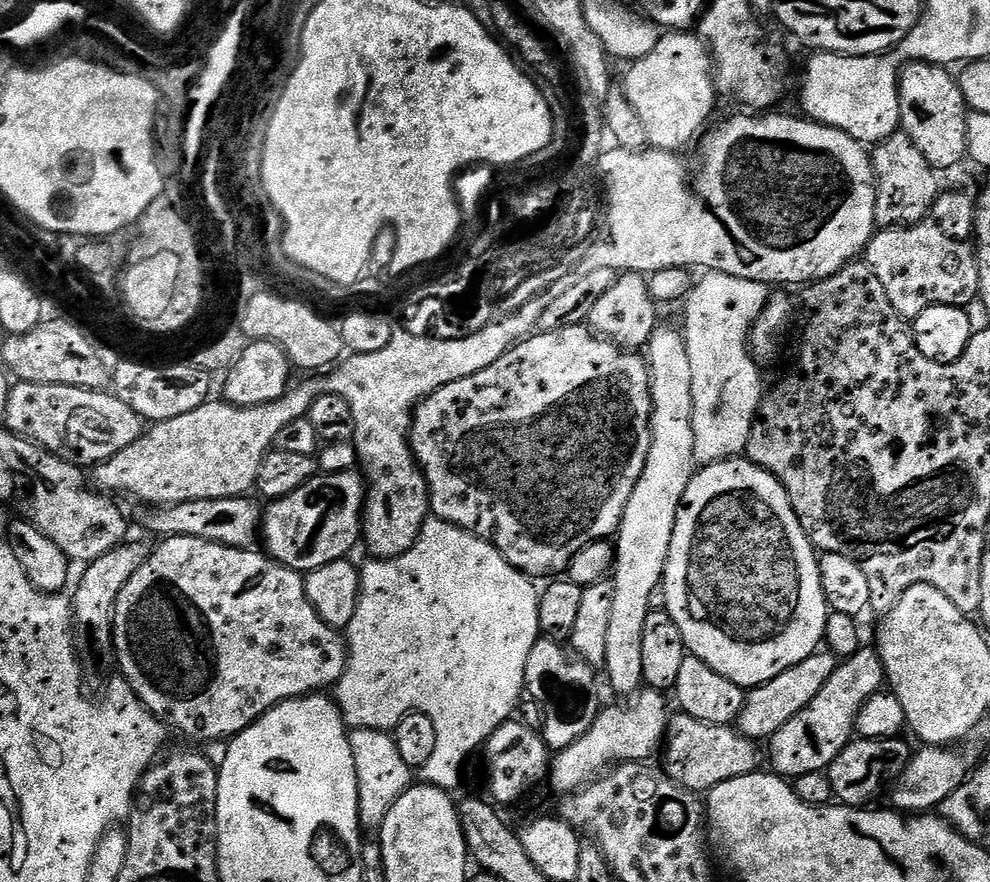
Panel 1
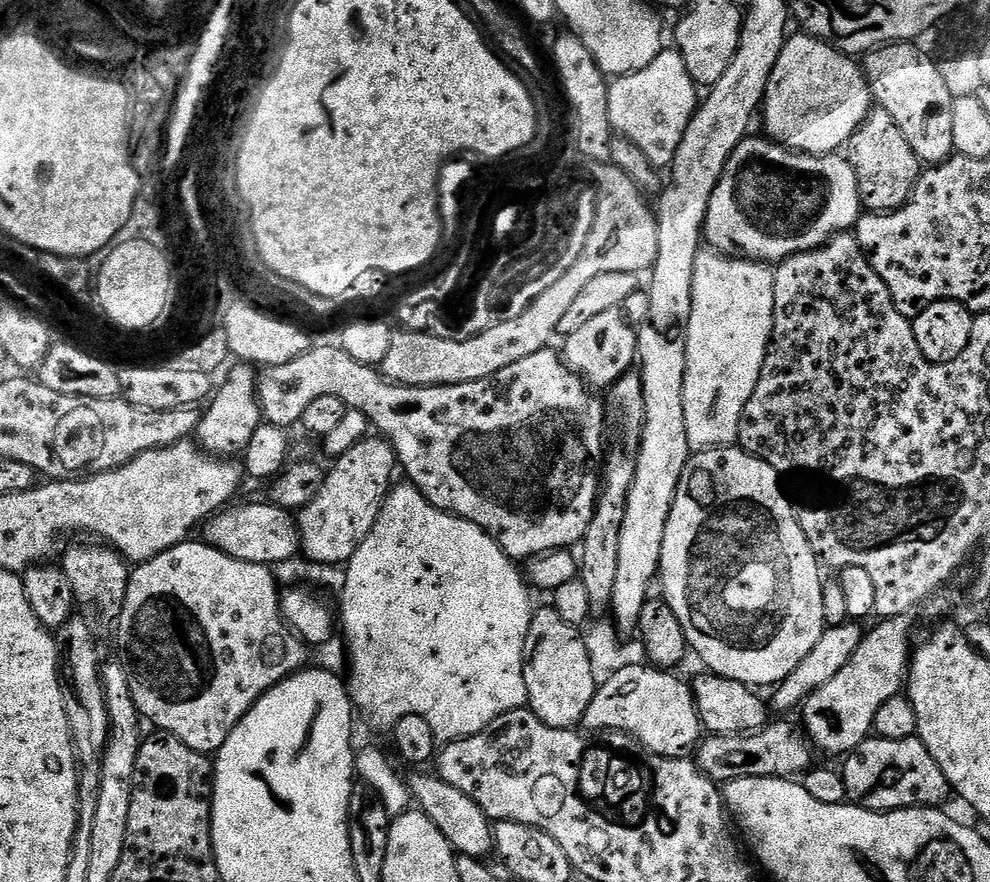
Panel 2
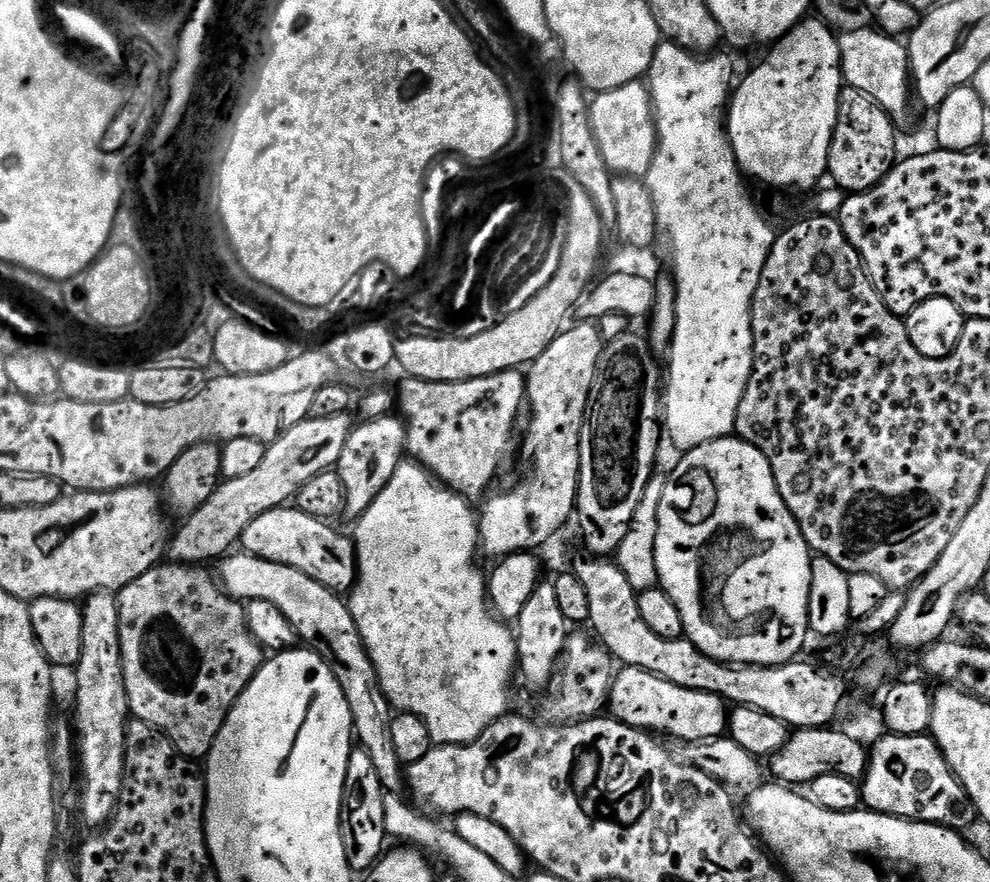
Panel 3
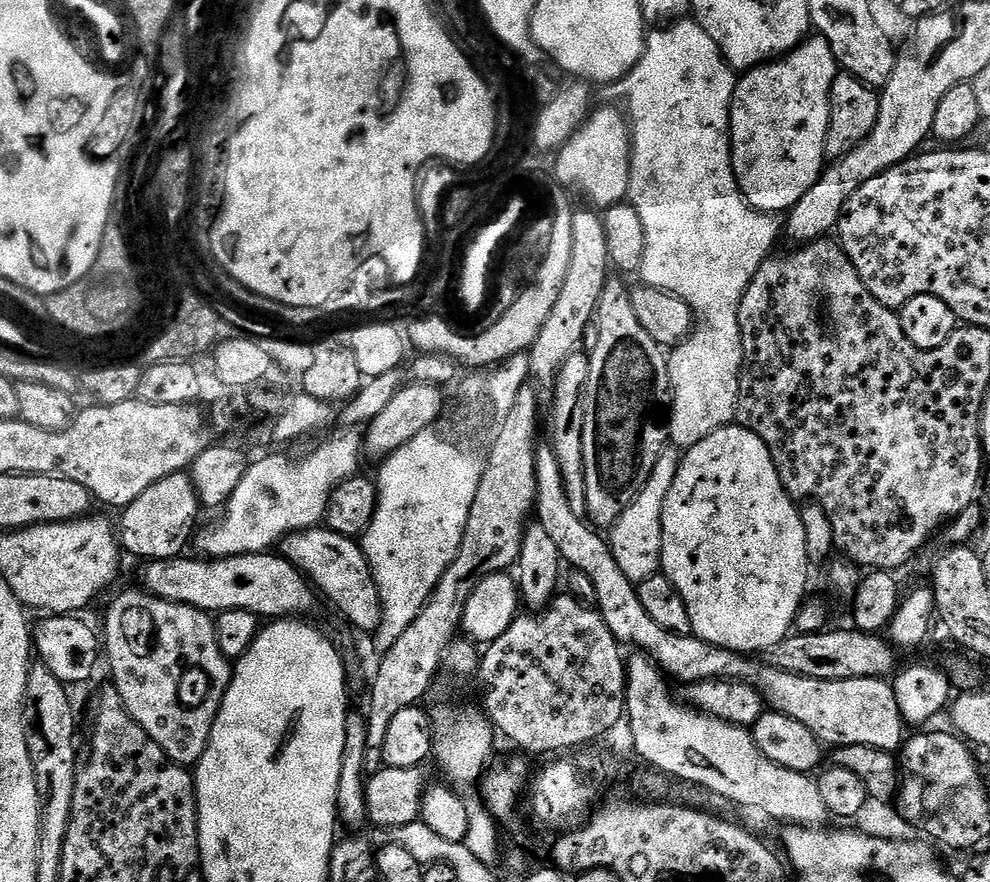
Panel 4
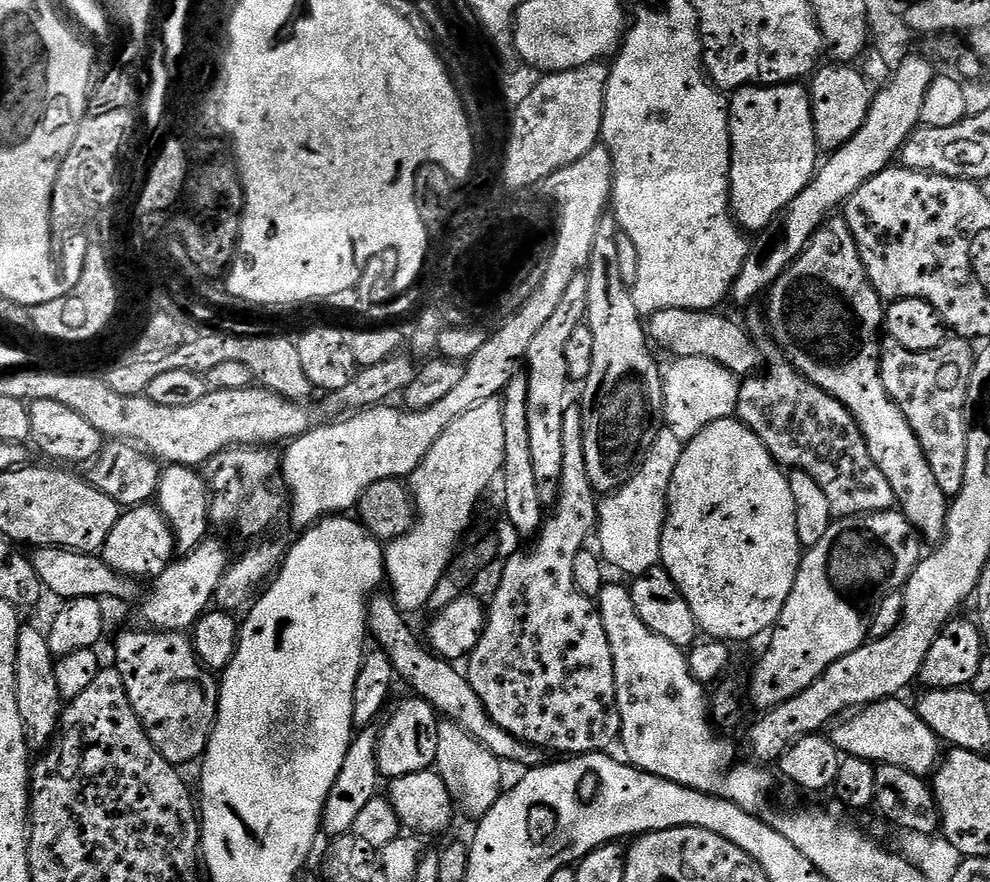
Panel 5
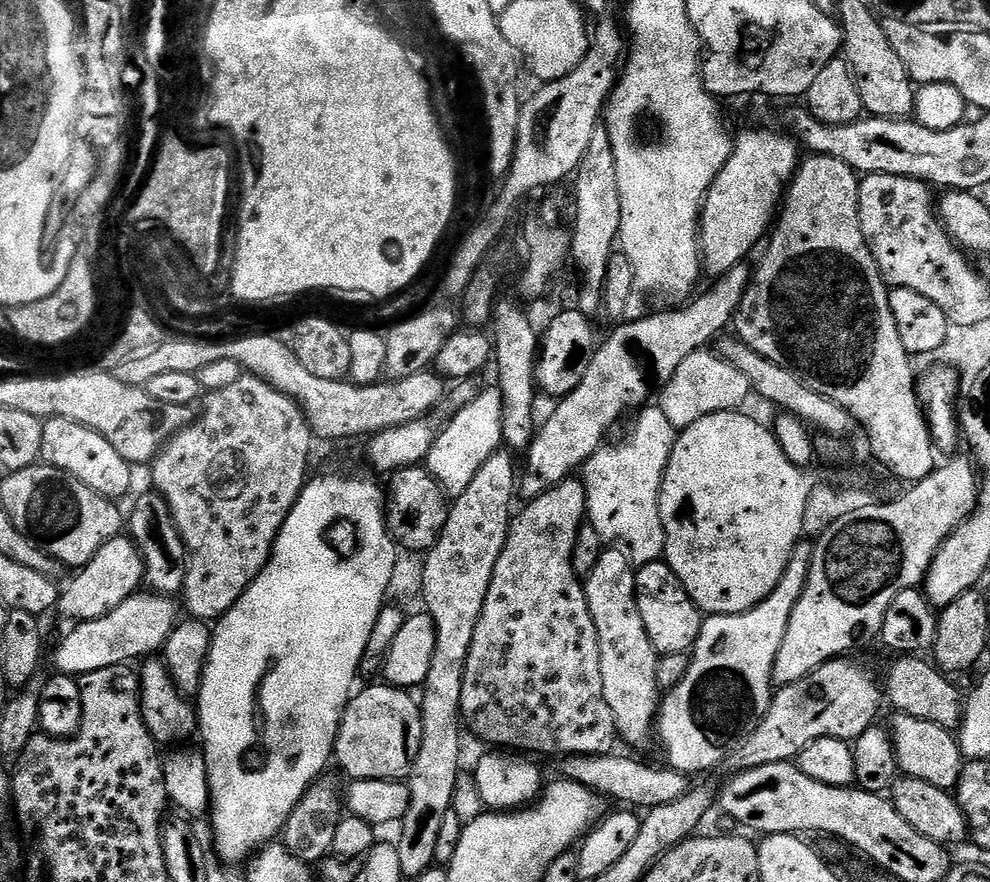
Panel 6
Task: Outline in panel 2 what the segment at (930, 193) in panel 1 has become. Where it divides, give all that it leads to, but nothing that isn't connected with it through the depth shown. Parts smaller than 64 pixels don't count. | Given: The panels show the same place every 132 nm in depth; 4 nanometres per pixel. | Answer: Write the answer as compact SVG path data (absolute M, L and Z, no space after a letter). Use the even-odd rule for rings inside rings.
M879 106L873 107L849 138L846 159L857 178L860 203L872 214L901 208L922 171L922 162L914 154L910 142L906 142L906 134L898 130L898 122L894 122L894 118L890 118L890 114L886 114L886 110Z

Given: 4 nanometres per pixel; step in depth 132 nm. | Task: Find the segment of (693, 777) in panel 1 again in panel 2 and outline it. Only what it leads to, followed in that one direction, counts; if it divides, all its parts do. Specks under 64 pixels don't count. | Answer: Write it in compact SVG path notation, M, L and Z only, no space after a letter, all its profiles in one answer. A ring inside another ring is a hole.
M780 718L777 724L769 722L757 732L745 732L735 736L708 734L695 749L694 760L705 776L717 782L763 776L773 776L779 780L796 778L814 764L814 749L807 735L797 725L796 728L788 718Z

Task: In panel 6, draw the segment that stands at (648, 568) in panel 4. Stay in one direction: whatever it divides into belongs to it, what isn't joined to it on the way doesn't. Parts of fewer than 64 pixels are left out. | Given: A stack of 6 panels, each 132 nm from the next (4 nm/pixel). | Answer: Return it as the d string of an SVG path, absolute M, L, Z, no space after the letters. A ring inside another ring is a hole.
M650 404L637 413L632 432L621 444L598 448L580 470L587 500L587 521L594 526L608 544L621 544L635 567L661 559L667 551L667 527L662 522L660 508L661 483L667 476L670 454L676 449L678 430L659 405Z

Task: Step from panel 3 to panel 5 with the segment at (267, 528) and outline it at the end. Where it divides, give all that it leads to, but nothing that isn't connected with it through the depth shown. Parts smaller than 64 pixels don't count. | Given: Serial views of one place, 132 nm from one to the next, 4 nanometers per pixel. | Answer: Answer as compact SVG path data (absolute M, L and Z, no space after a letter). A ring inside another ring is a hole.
M376 594L367 601L368 614L366 617L366 632L369 637L376 639L375 647L386 653L396 671L397 677L405 680L413 688L419 699L425 700L437 713L447 714L452 720L464 728L466 734L474 737L483 747L501 762L509 760L512 764L524 764L525 769L539 768L545 763L546 752L543 748L533 748L531 744L514 738L486 710L482 698L474 694L474 686L470 686L467 675L460 672L455 663L449 662L426 650L425 645L416 637L416 632L407 624L405 613L401 612L395 600L387 595Z

